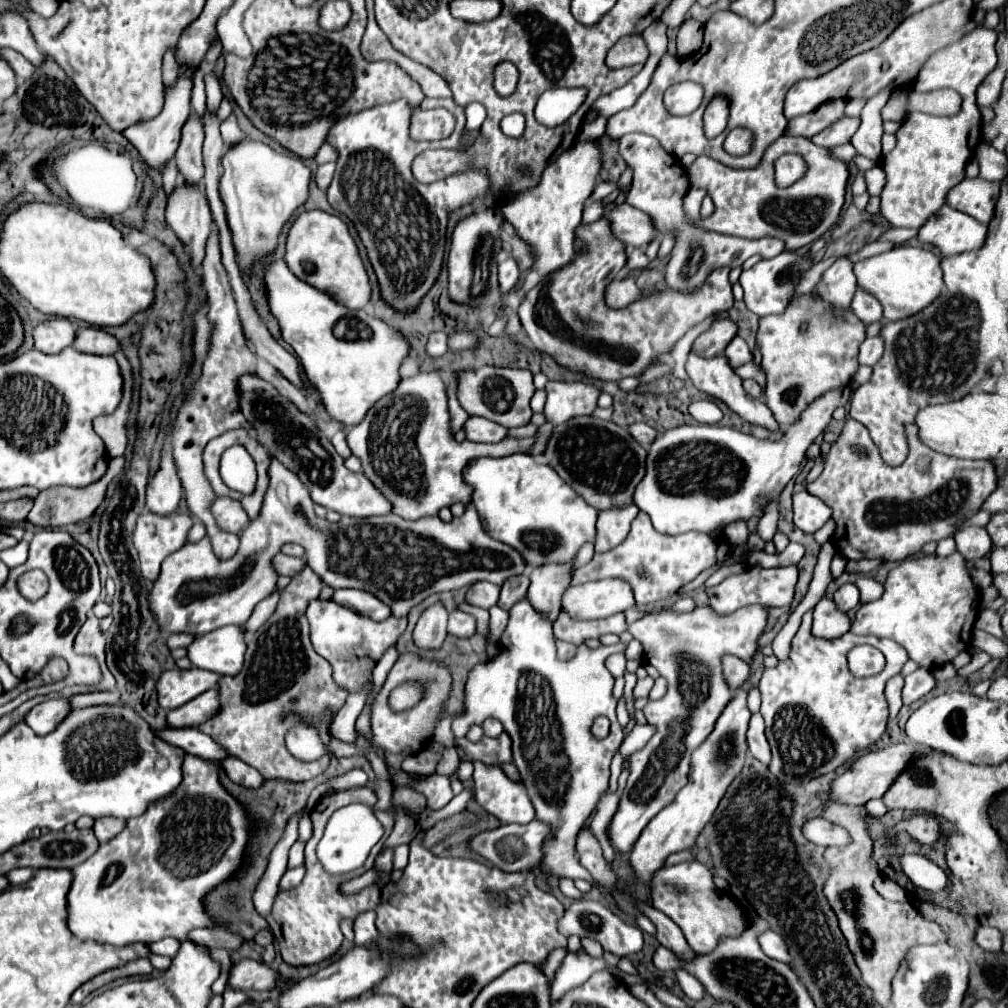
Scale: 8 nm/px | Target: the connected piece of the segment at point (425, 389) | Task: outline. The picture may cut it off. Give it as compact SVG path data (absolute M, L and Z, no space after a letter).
M439 370L421 372L413 378L403 378L399 388L393 394L381 398L365 416L361 424L357 424L347 434L347 444L353 454L361 460L363 474L373 482L375 488L381 488L381 494L391 502L393 514L401 516L403 520L419 520L425 516L437 516L441 508L449 508L455 502L469 504L473 496L473 486L463 480L463 468L469 460L489 456L509 456L513 452L529 452L535 444L537 436L531 438L507 438L497 444L475 444L475 442L455 442L449 426L449 408L447 408L447 394L445 382L441 380Z

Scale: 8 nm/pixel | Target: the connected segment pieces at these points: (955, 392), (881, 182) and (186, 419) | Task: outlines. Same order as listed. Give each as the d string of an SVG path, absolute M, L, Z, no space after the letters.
M983 246L983 248L979 248L979 250L971 250L971 252L963 252L963 254L955 254L955 256L945 256L945 258L941 260L943 274L945 274L945 290L941 292L941 296L939 296L935 302L931 302L927 308L923 308L921 312L917 312L917 314L913 314L913 316L909 316L909 318L903 318L903 320L897 320L897 322L885 322L883 328L881 328L881 332L879 332L879 336L885 340L885 352L883 352L883 358L873 366L873 376L871 376L871 380L869 380L867 384L859 386L859 388L853 392L853 394L855 394L855 402L851 400L849 416L855 418L857 422L861 422L865 428L869 428L871 438L873 438L875 446L879 448L879 454L881 454L883 462L889 464L889 466L901 466L901 464L905 462L907 454L909 454L907 436L905 436L905 432L903 432L905 424L913 424L917 412L923 410L923 408L927 408L927 406L933 406L933 404L945 404L945 402L955 402L955 400L961 400L963 396L971 394L971 392L975 390L975 386L977 386L977 384L987 376L991 358L995 358L995 356L999 354L999 350L1001 350L1001 344L1003 344L1001 340L995 342L995 338L991 338L991 340L989 340L989 338L987 338L987 340L985 340L985 338L979 338L979 330L981 330L981 324L983 324L983 320L985 320L985 318L981 316L979 302L981 302L981 300L989 300L989 298L993 296L993 286L983 286L985 264L979 264L979 254L985 254L985 248L987 248L987 246Z
M871 168L871 170L863 172L863 176L865 176L865 184L867 184L869 196L879 196L883 186L885 186L885 172L883 172L883 168Z
M213 226L207 246L205 246L205 258L201 262L201 272L203 272L203 286L207 290L207 318L213 324L211 338L209 338L209 352L203 360L201 376L193 384L193 390L189 392L189 398L181 404L181 410L177 414L177 420L173 424L173 440L171 440L171 454L177 466L177 474L181 478L181 486L185 490L185 500L187 508L191 514L195 514L199 520L205 522L207 534L211 538L211 546L219 558L231 558L237 552L237 534L229 534L221 530L211 514L211 504L215 502L215 492L209 484L209 480L203 474L203 448L207 446L209 440L235 430L235 428L245 428L253 430L253 424L243 416L239 408L239 378L243 374L255 374L257 372L257 358L249 350L241 318L237 312L235 296L229 284L229 276L225 272L225 266L221 264L221 252L219 252L219 230Z

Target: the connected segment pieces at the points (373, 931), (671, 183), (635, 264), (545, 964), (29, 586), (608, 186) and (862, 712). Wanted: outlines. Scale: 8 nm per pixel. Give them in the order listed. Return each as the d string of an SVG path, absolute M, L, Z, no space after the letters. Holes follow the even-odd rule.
M374 910L361 912L355 918L353 930L355 930L355 944L357 946L363 946L365 942L373 942L373 938L377 938L379 930L375 926L375 918L377 918L377 914Z
M627 134L619 140L619 152L625 162L633 168L633 184L627 196L631 206L637 206L645 214L651 216L653 226L661 232L675 232L675 246L671 252L671 260L665 268L665 282L673 290L697 290L705 282L705 278L723 264L743 264L747 258L759 254L761 258L773 258L785 250L785 244L777 238L759 238L747 240L737 236L725 236L719 232L703 230L695 224L695 220L687 218L683 210L683 198L689 190L689 176L681 162L665 152L659 142L651 136Z
M635 248L627 252L627 266L629 270L643 270L651 260L645 256L643 248Z
M555 948L555 950L553 950L541 964L537 964L537 966L541 966L541 972L549 978L549 984L553 982L555 972L557 972L557 968L561 966L561 960L565 958L565 954L567 954L565 948Z
M33 570L33 572L25 572L19 578L19 590L25 598L29 600L39 600L41 596L47 594L47 578L41 570Z
M601 181L595 186L593 193L590 196L590 200L603 200L606 196L612 193L616 189L616 184L607 181Z
M813 610L803 614L799 632L793 638L789 660L765 670L759 680L761 716L765 720L767 742L773 752L769 770L779 782L801 784L817 776L835 772L855 752L873 746L887 728L889 704L885 700L885 682L901 672L909 654L901 644L889 638L845 634L841 638L825 640L811 634ZM871 644L879 648L887 664L883 672L869 678L855 678L847 666L847 652L853 646Z

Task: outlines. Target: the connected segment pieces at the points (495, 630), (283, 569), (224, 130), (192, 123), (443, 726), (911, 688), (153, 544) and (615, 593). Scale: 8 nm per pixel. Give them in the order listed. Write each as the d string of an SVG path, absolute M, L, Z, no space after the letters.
M493 606L489 610L489 614L491 614L491 618L489 618L489 634L487 634L485 640L487 642L497 642L501 638L501 634L503 634L505 626L507 626L507 612L501 610L499 606Z
M277 554L277 558L273 558L273 564L277 566L277 572L283 576L295 576L307 566L307 562L303 558L285 556L285 554Z
M231 114L227 120L221 122L221 136L223 136L223 142L229 146L229 142L237 142L237 138L247 138L241 128L237 126L237 118L235 114Z
M191 114L181 128L181 142L175 152L175 164L183 174L183 180L189 184L197 184L203 180L203 124L201 120Z
M447 717L442 719L436 726L432 740L443 744L445 747L449 748L455 746L454 736L451 730L451 724L454 717Z
M919 668L917 672L905 676L905 688L903 688L903 704L911 704L919 698L923 698L931 688L935 686L935 678L927 668Z
M155 514L139 516L133 534L135 548L141 560L143 578L155 582L163 560L187 544L187 534L193 526L189 514L175 514L173 518L157 518Z
M617 578L567 586L561 596L561 610L575 620L607 618L633 606L635 602L629 586Z

